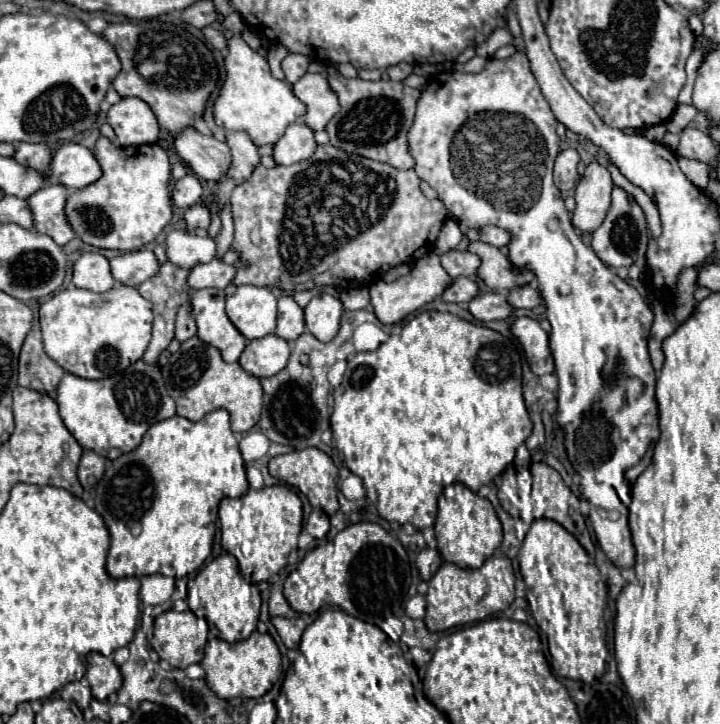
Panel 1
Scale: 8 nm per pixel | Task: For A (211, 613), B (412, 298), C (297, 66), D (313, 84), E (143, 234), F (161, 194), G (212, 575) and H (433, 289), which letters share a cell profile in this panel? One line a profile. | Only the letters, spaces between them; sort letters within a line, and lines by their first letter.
A G
B H
C
D
E F

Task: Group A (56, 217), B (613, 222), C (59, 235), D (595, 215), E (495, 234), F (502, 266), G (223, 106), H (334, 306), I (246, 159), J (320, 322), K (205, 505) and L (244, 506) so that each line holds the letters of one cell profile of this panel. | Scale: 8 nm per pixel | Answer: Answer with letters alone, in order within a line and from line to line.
A C
B
D
E
F
G
H J
I
K
L

